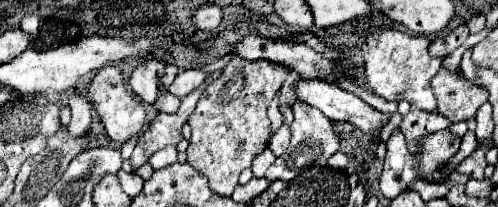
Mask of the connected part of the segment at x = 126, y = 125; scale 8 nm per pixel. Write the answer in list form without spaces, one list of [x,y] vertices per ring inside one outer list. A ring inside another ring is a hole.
[[[107,65],[103,69],[99,69],[91,81],[87,83],[87,87],[83,89],[83,95],[91,101],[91,105],[95,107],[103,127],[105,127],[105,135],[121,145],[125,141],[129,141],[131,137],[137,137],[143,133],[143,125],[145,125],[145,109],[143,109],[143,103],[133,95],[129,93],[129,89],[125,87],[125,77],[123,73],[113,67],[113,65]]]

